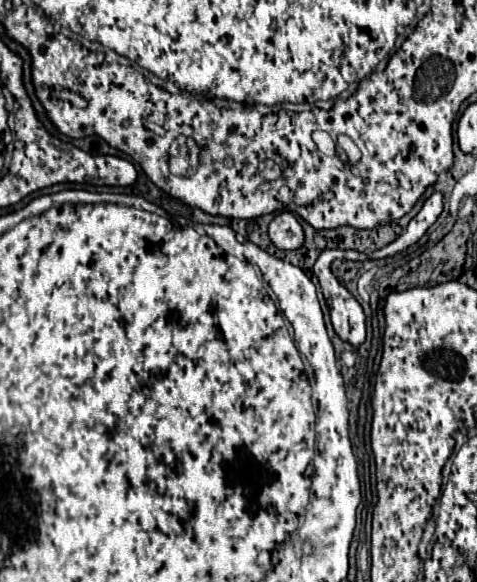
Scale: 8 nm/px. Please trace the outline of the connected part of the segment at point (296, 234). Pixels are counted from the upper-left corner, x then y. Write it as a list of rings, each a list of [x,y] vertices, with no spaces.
[[[291,211],[279,213],[269,223],[269,239],[277,249],[299,249],[303,245],[303,229]]]

